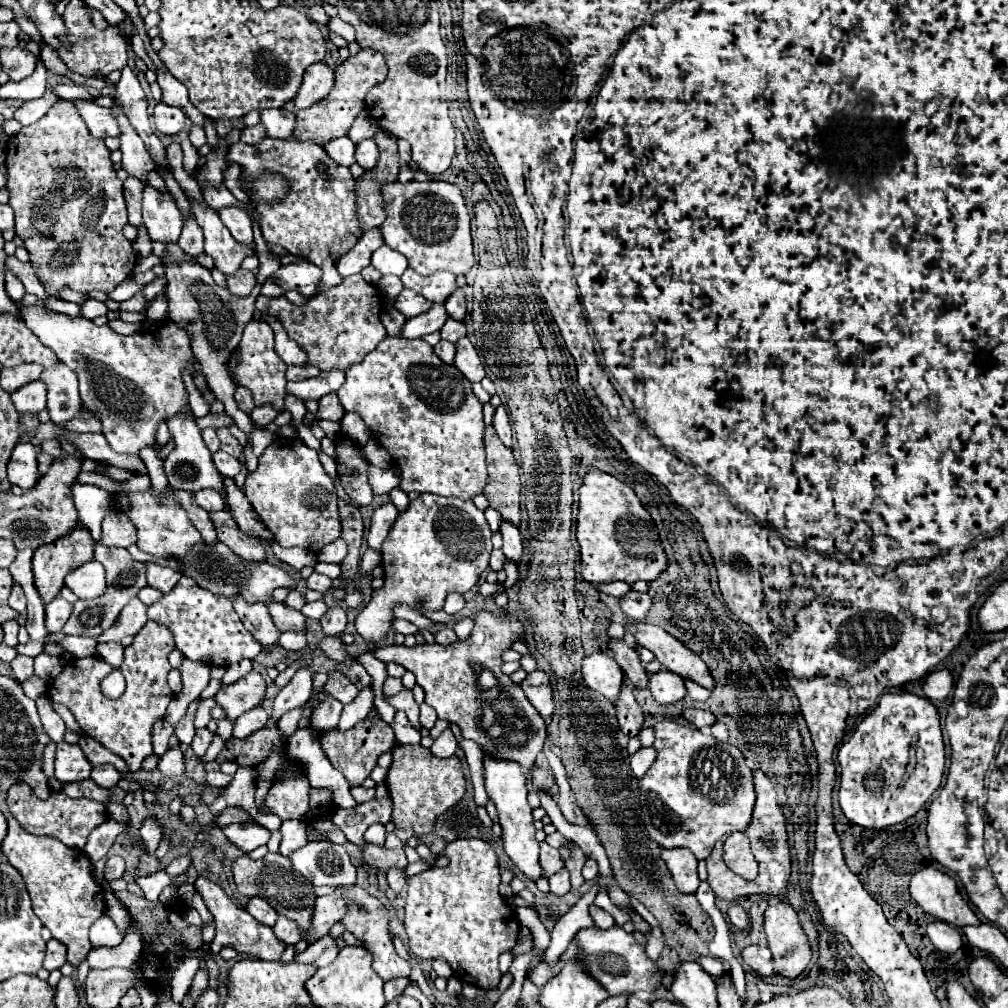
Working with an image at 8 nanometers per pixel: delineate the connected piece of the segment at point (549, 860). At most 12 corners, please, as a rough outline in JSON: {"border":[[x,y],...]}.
{"border":[[540,842],[544,878],[564,868],[558,850]]}

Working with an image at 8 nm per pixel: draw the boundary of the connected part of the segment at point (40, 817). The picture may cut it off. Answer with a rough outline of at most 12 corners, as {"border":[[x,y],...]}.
{"border":[[28,784],[8,790],[8,808],[24,830],[84,848],[108,818],[96,800]]}

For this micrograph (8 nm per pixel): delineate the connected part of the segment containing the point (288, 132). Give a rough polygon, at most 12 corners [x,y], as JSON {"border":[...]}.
{"border":[[284,108],[260,110],[268,136],[290,138],[294,112]]}

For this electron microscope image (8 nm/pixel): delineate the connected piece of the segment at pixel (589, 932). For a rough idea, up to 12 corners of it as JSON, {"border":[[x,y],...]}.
{"border":[[620,926],[580,930],[538,988],[576,958],[608,994],[656,990],[660,974]]}

